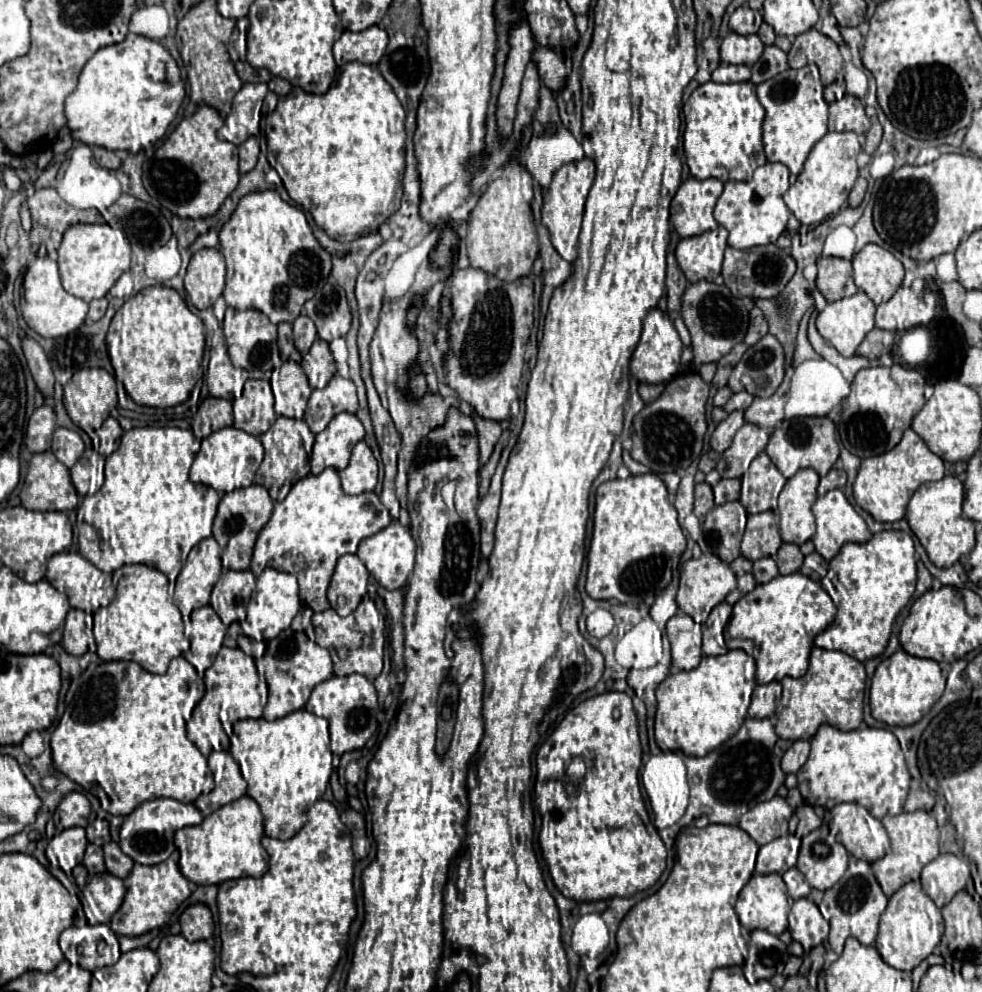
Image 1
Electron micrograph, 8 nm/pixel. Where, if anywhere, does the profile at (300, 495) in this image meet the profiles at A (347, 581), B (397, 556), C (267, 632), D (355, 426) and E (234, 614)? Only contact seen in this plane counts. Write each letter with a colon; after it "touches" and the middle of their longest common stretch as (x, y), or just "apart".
A: touches (332, 575)
B: touches (372, 535)
C: touches (287, 573)
D: touches (324, 469)
E: touches (252, 572)

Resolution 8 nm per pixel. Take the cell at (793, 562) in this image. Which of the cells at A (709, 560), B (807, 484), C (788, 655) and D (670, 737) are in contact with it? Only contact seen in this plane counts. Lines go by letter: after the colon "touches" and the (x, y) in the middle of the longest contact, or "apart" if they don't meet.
A: apart
B: touches (791, 543)
C: touches (789, 574)
D: apart

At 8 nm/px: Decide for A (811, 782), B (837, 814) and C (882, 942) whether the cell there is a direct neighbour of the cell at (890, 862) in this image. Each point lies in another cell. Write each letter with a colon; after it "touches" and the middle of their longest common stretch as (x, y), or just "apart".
A: touches (891, 815)
B: touches (889, 842)
C: touches (902, 886)

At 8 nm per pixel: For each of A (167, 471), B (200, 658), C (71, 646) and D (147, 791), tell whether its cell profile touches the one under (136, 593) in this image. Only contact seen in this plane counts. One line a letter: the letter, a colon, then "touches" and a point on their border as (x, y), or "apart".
A: touches (148, 566)
B: touches (189, 644)
C: touches (93, 633)
D: touches (142, 666)

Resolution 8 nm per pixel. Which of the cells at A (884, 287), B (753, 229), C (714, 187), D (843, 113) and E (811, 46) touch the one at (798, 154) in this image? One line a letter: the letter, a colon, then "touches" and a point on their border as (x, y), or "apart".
A: apart
B: touches (782, 164)
C: apart
D: touches (827, 118)
E: touches (817, 69)

